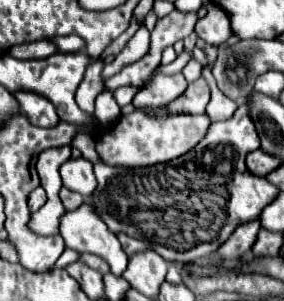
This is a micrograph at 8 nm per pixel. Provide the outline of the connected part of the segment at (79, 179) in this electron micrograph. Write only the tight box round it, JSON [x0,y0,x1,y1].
[61,157,95,197]

